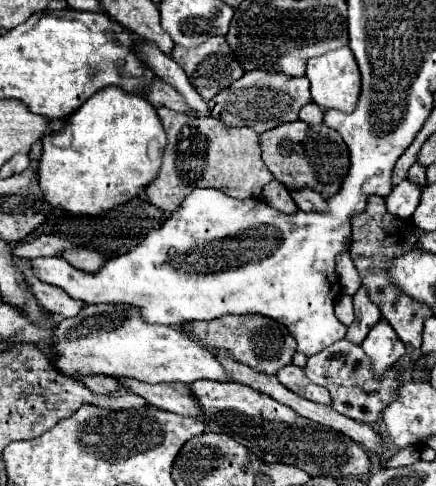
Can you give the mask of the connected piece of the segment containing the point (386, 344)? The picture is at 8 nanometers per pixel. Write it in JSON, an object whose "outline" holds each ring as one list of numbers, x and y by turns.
{"outline":[[384,318,368,332,362,342,362,348,372,358,372,368,376,374,384,374,406,352,404,342]]}

